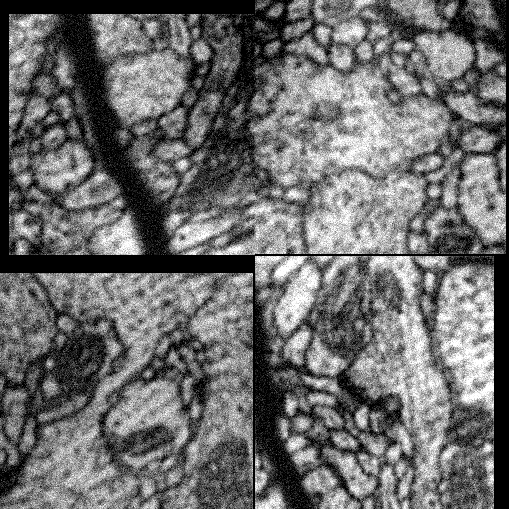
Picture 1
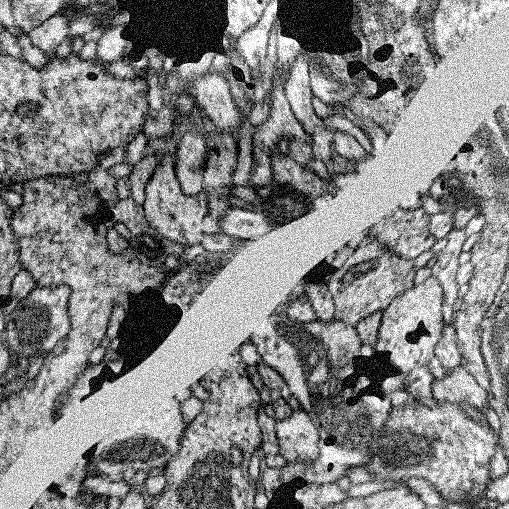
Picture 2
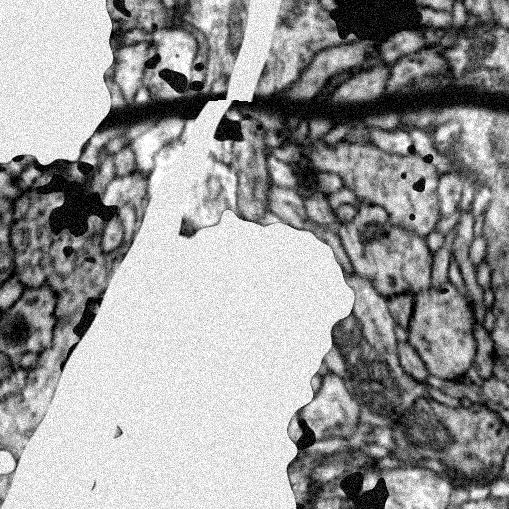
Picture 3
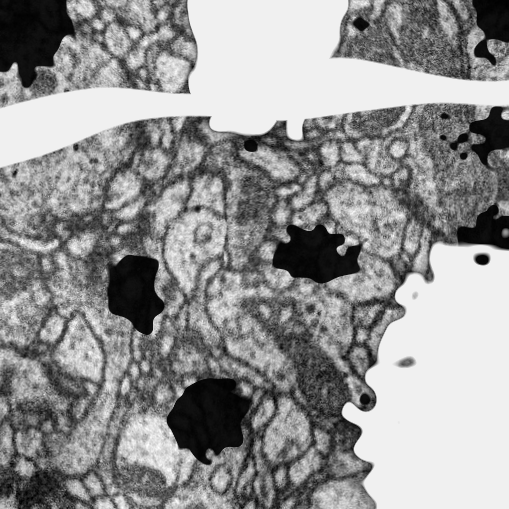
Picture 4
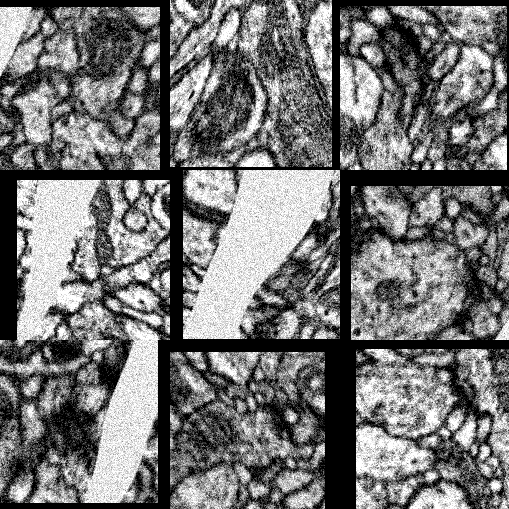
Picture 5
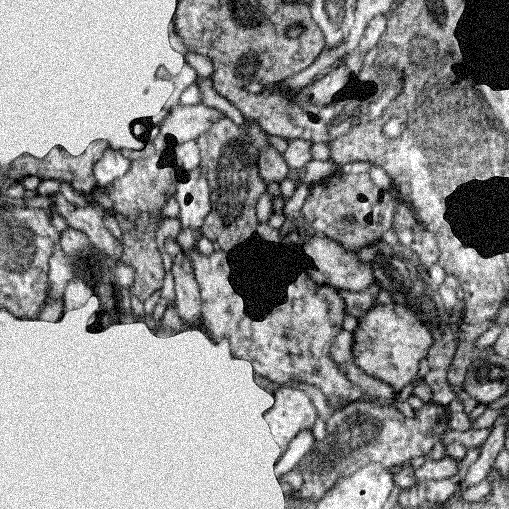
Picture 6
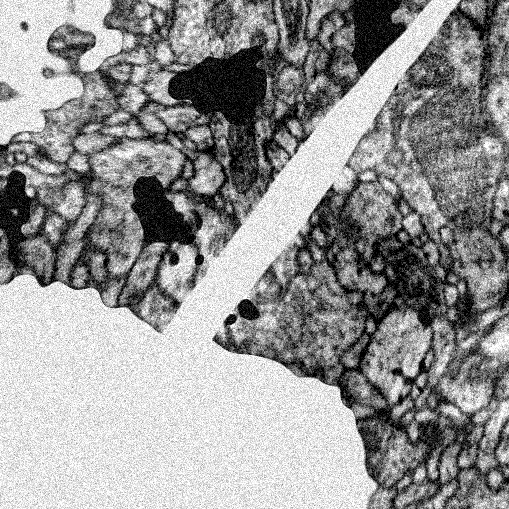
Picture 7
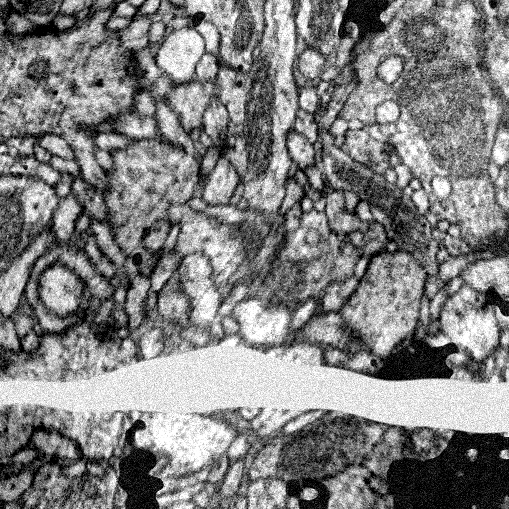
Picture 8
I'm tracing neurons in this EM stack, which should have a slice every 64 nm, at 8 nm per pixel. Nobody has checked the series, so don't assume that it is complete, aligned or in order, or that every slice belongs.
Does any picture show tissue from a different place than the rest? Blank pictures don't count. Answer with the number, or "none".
none

